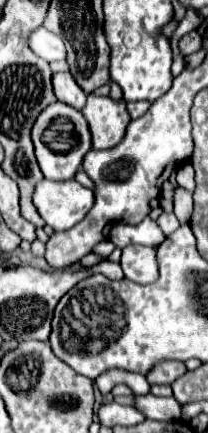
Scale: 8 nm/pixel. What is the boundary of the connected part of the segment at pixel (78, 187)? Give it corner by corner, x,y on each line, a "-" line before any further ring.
43,179
33,193
33,203
39,215
55,231
75,227
85,219
95,203
95,193
75,179
71,181
47,181

